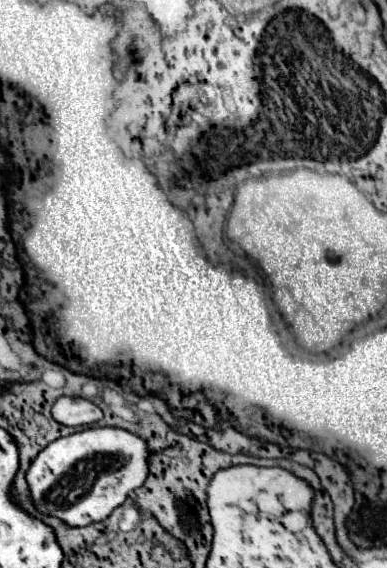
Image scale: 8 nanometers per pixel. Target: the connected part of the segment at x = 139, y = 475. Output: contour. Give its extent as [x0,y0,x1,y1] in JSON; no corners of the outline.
[27,427,147,527]

